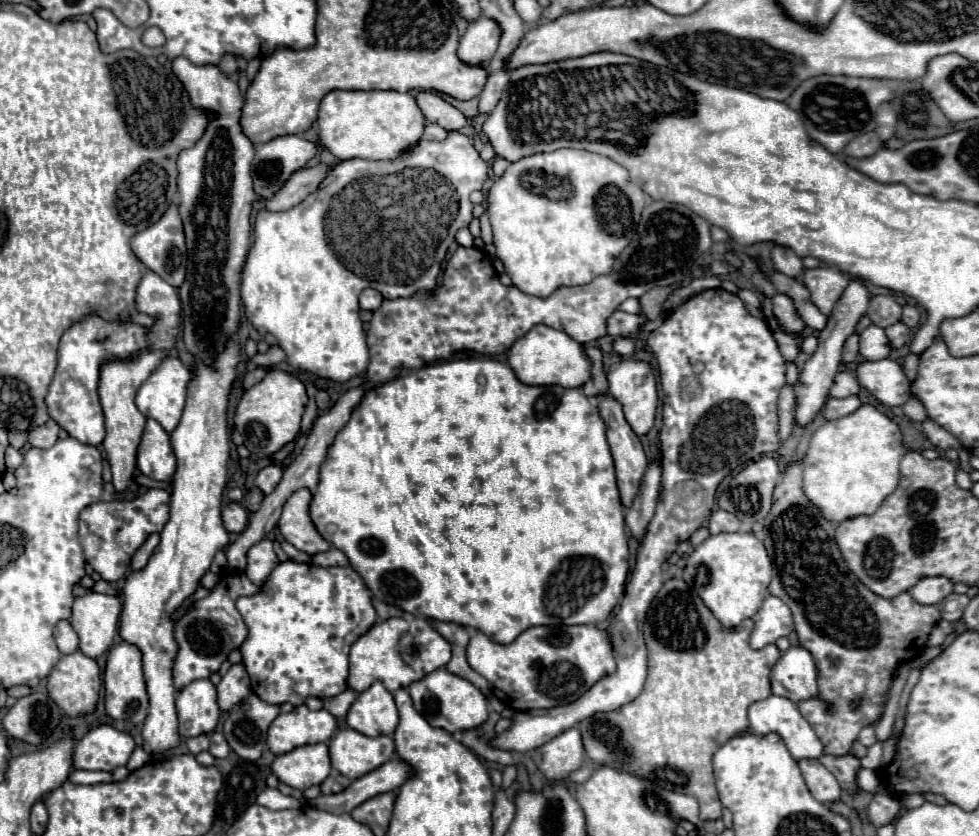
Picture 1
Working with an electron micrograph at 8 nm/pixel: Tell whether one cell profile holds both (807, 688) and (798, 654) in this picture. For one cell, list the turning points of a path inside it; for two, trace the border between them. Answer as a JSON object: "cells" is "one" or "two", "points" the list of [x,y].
{"cells":"one","points":[[808,682]]}

